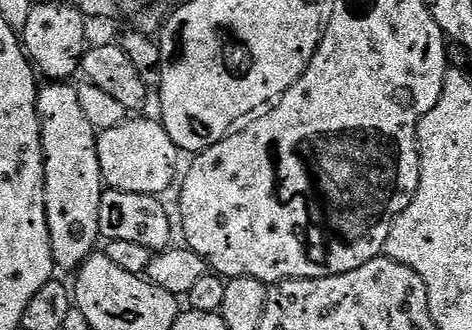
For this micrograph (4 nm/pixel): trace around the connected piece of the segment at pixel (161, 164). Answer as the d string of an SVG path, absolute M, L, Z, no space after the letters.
M127 117L119 125L115 125L115 129L107 129L100 132L97 136L97 152L99 153L99 169L101 170L102 184L110 191L122 191L123 193L143 193L144 195L155 195L158 197L164 196L164 191L169 186L176 184L179 179L179 171L177 175L177 158L179 158L179 152L175 141L171 141L171 137L167 137L167 129L156 118L153 119L141 119L145 117Z

